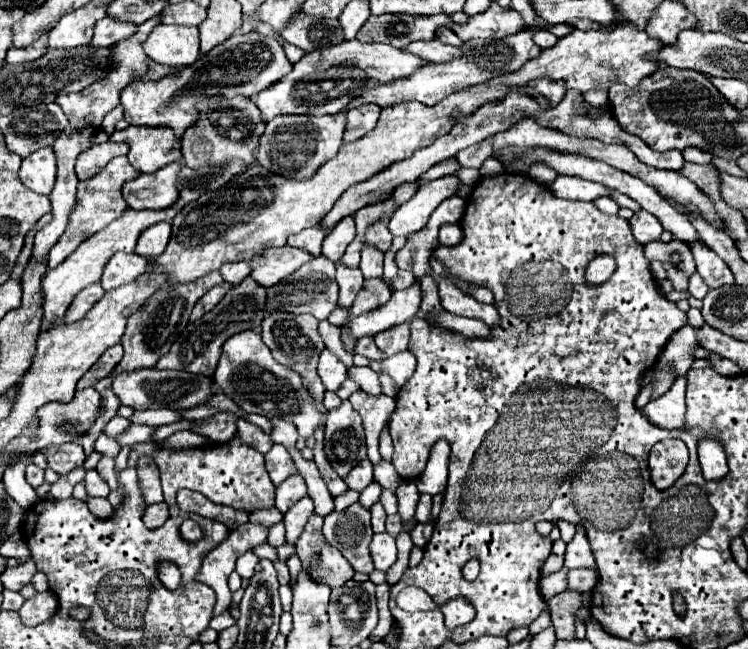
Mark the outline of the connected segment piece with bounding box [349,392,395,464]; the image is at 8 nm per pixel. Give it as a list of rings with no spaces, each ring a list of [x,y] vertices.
[[[353,392],[349,396],[349,400],[351,400],[353,408],[363,418],[369,460],[373,464],[377,464],[381,460],[381,454],[379,454],[379,434],[381,434],[383,426],[389,422],[389,416],[391,416],[391,412],[395,408],[395,400],[385,396],[385,394],[371,396],[371,394],[365,394],[365,392]]]

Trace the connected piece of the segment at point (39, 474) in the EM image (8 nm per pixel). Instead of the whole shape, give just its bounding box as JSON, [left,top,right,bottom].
[25,464,43,488]

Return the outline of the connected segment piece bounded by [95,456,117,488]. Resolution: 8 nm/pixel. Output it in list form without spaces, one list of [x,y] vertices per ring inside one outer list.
[[[103,456],[101,460],[99,460],[99,464],[97,464],[97,472],[105,478],[105,482],[113,488],[115,484],[117,484],[117,476],[115,476],[115,470],[113,470],[113,466],[115,466],[115,460],[113,458],[107,458],[107,456]]]

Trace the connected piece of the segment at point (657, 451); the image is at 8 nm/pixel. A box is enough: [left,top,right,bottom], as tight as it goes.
[649,438,689,490]

